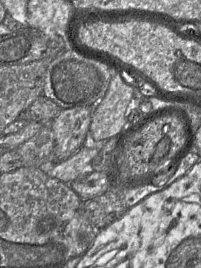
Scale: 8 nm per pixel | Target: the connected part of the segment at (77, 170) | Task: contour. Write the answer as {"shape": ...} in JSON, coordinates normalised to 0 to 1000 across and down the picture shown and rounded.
{"shape":[[[413,545],[348,586],[284,604],[254,631],[219,642],[303,679],[348,687],[373,668],[463,638],[458,601],[493,567],[478,545]]]}

